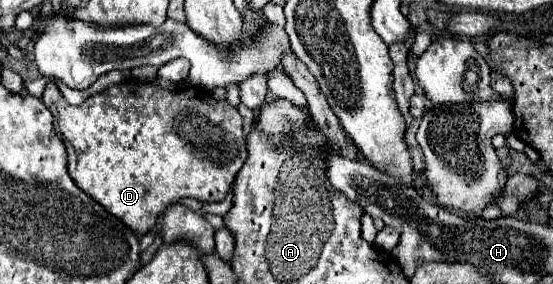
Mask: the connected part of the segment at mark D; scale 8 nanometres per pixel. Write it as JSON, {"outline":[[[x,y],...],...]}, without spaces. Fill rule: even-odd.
{"outline":[[[136,79],[112,85],[102,93],[88,97],[82,105],[72,107],[52,81],[42,93],[46,107],[58,113],[58,131],[66,139],[68,173],[74,183],[98,201],[108,213],[118,217],[138,237],[156,227],[158,217],[170,203],[184,197],[194,197],[202,203],[222,201],[232,187],[236,173],[246,161],[246,145],[242,137],[242,117],[228,101],[216,101],[210,91],[202,87],[186,87],[169,91],[152,83]]]}

